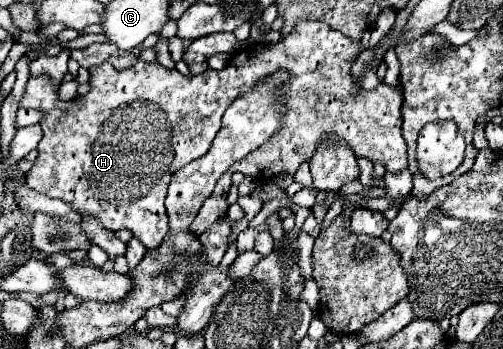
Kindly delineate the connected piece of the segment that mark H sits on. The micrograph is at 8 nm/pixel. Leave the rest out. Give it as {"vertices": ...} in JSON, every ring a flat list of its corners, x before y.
{"vertices":[[303,21,297,23,293,31,279,43,257,43,237,51,233,59,227,63,227,67,221,71,207,69,201,75,181,75,177,69,165,69,157,61,147,63,141,59,129,69,117,71,109,61,105,61,101,67,89,69,91,91,87,95,77,95,71,101,59,99,59,87,53,83,49,75,29,77,19,107,35,109,43,115,39,123,43,129,43,139,37,147,39,155,33,163,33,169,25,175,25,183,43,195,63,199,77,213,91,213,99,217,109,231,129,229,133,237,137,237,147,249,155,249,167,235,167,215,163,201,167,195,171,175,187,163,191,163,193,159,205,155,211,147,213,137,221,129,221,117,229,103,243,91,249,91,255,81,267,77,271,71,277,69,287,69,293,75,293,80,283,86,285,96,289,95,287,127,283,127,283,131,279,131,275,139,263,143,261,151,253,151,245,159,231,165,231,169,217,181,211,197,199,209,197,219,191,225,193,233,201,235,227,213,227,193,231,189,231,175,235,171,241,171,243,175,255,175,261,181,267,181,279,173,295,175,299,165,311,159,315,143,319,143,323,135,335,135,339,139,345,139,353,147,357,157,367,157,373,163,383,161,383,153,389,153,389,161,393,167,385,165,385,169,403,171,407,167,407,143,401,133,401,91,383,81,373,91,355,85,351,81,349,69,359,51,361,43,351,41,349,37,327,27,325,23]]}

